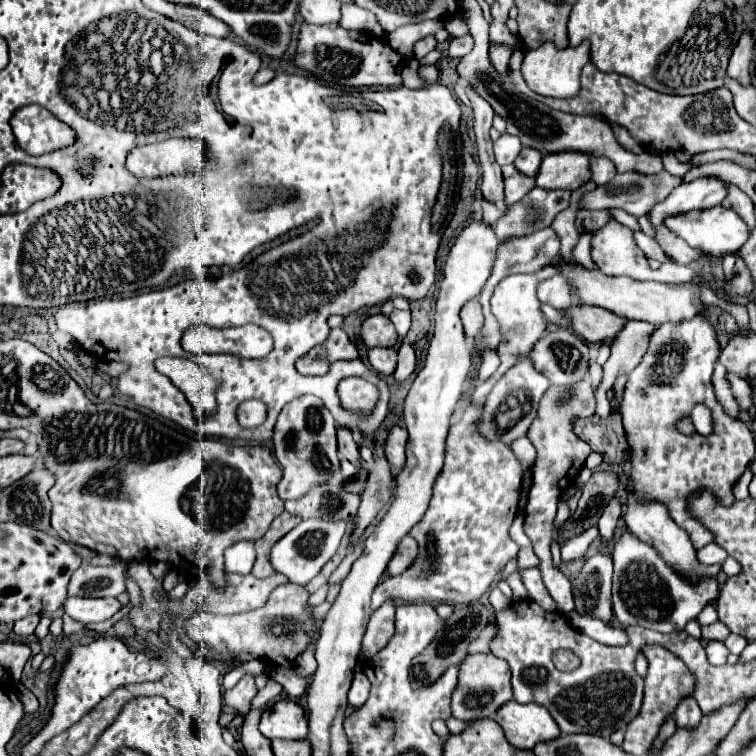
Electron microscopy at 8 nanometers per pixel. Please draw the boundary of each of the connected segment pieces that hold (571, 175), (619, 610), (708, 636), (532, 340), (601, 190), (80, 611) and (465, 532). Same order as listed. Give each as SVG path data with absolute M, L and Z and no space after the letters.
M560 151L544 155L536 173L536 185L542 189L574 191L588 179L588 157L578 151Z
M624 533L618 543L614 545L612 551L612 561L614 561L614 581L612 581L612 609L616 613L616 619L624 625L638 625L644 629L652 629L658 633L678 633L686 627L686 623L690 623L700 611L702 607L712 601L718 595L718 581L716 577L710 579L702 579L698 585L692 585L690 581L686 581L684 577L680 577L678 573L674 573L664 561L660 561L660 557L656 557L656 551L638 541L632 533Z
M716 621L708 627L702 627L702 639L706 639L706 641L712 641L712 639L724 641L728 635L730 635L730 631L726 625L722 625L722 621Z
M544 267L536 275L508 275L496 285L492 299L490 299L490 305L492 305L492 313L494 313L496 321L500 323L500 335L502 335L502 339L498 343L500 367L490 379L485 382L477 382L472 395L472 404L484 402L492 387L496 385L496 381L508 371L508 367L518 363L520 357L528 357L532 347L536 345L536 341L542 337L542 333L546 329L546 319L540 311L540 301L536 297L536 283L542 279L548 279L556 273L558 273L556 267Z
M628 171L628 173L618 173L610 183L602 185L602 187L596 187L592 193L586 193L584 199L582 199L582 207L584 209L608 209L608 207L620 207L636 217L640 215L646 215L652 205L664 201L670 191L674 187L678 187L684 179L682 177L676 177L676 175L670 175L668 171L660 171L656 175L644 175L644 173L636 173L636 171Z
M66 597L64 613L80 623L98 623L112 617L122 605L116 599L88 599L88 597Z
M468 407L465 411L454 411L450 433L446 439L446 459L442 473L434 483L434 495L424 517L410 529L410 535L418 541L416 561L400 575L386 577L376 585L372 593L372 609L378 609L386 599L404 603L448 603L448 605L470 605L478 601L504 565L518 555L518 545L510 537L510 525L518 513L522 467L514 453L502 441L486 441L476 433L476 421L480 407Z

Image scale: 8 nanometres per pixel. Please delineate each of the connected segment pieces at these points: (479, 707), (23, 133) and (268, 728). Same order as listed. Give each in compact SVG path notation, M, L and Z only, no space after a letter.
M474 653L468 655L458 669L458 685L452 693L452 715L470 721L480 717L492 717L496 709L512 699L512 687L510 687L510 669L508 663L498 659L492 653Z
M20 107L14 111L10 125L18 145L28 155L44 155L74 143L74 131L52 117L44 107Z
M282 699L266 707L258 727L268 739L304 739L308 735L304 709L290 699Z

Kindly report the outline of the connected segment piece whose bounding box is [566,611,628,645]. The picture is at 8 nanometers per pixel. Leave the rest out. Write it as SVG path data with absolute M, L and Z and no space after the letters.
M570 611L566 617L568 617L568 623L574 629L586 633L588 637L592 637L592 639L604 643L604 645L626 645L628 643L628 635L626 635L626 629L624 627L606 625L600 619L584 617L578 611Z

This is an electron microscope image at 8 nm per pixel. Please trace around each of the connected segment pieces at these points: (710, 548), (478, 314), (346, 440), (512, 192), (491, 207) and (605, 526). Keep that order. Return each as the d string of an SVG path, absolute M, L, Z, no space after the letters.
M710 543L702 549L698 549L698 561L704 563L704 565L716 565L716 563L724 563L724 559L728 557L728 553L716 545L716 543Z
M474 297L472 301L468 301L462 311L460 311L460 319L462 319L462 325L464 325L464 333L466 337L476 337L478 331L482 329L484 325L484 315L482 315L482 305L478 301L478 297Z
M338 427L338 449L340 449L340 453L348 459L348 461L352 461L352 463L360 463L360 453L358 453L358 443L354 441L354 437L352 437L352 431L350 429L342 429L342 427Z
M512 163L502 167L502 175L504 175L504 191L506 191L504 203L506 205L520 201L526 193L534 189L534 179L524 173L518 173L518 169Z
M482 199L482 211L484 211L484 221L490 223L490 225L496 225L498 217L502 215L502 209L496 205L496 203L488 203L486 199Z
M612 499L604 511L604 515L600 517L598 521L598 529L600 529L600 535L604 541L612 541L614 533L616 533L616 525L618 525L618 519L620 519L620 503L618 499Z

